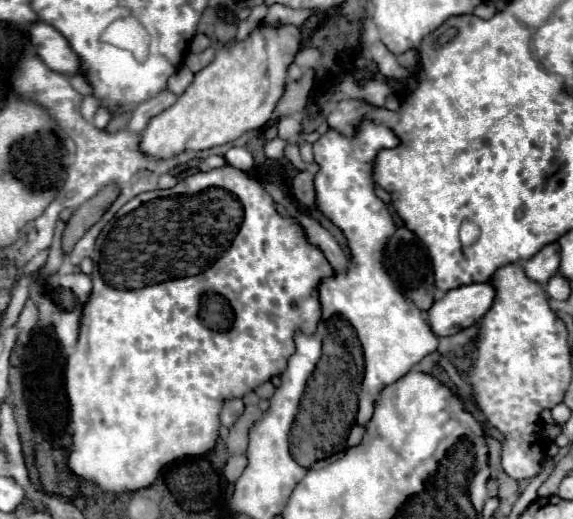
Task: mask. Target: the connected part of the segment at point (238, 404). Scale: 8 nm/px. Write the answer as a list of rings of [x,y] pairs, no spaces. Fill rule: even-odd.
[[[234,398],[234,400],[226,400],[224,402],[224,408],[222,408],[222,414],[220,414],[220,422],[222,426],[226,428],[232,428],[234,422],[238,420],[238,416],[244,412],[244,402]]]

